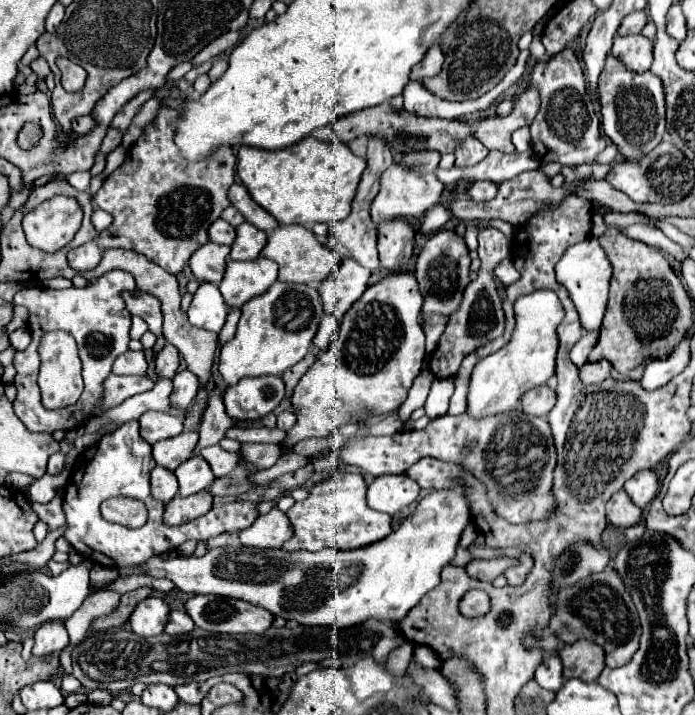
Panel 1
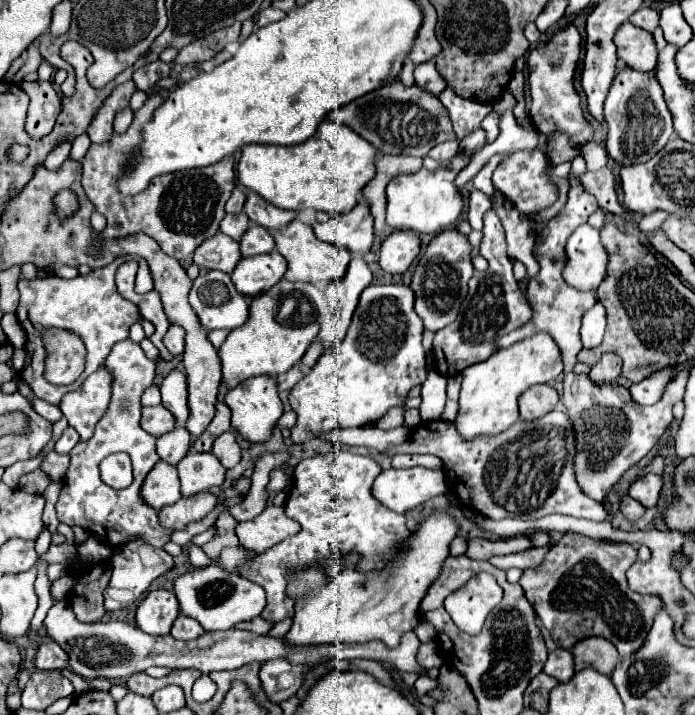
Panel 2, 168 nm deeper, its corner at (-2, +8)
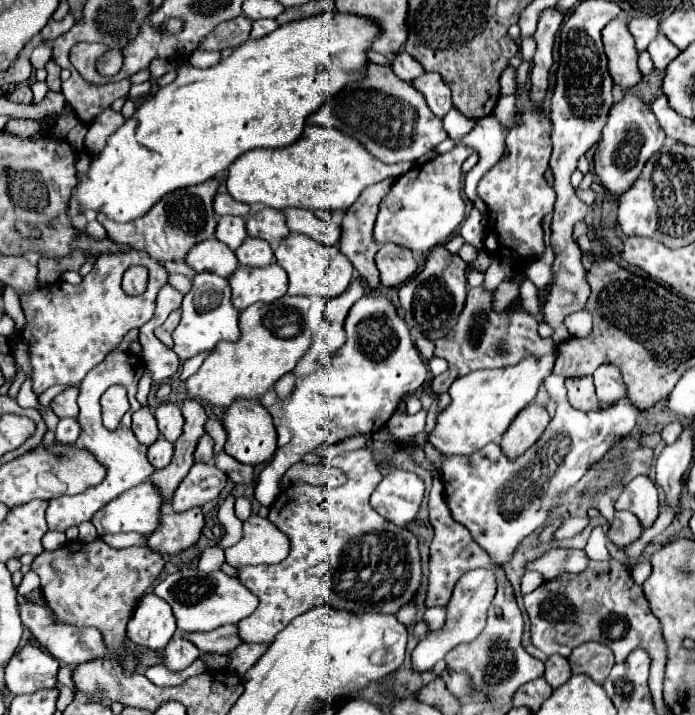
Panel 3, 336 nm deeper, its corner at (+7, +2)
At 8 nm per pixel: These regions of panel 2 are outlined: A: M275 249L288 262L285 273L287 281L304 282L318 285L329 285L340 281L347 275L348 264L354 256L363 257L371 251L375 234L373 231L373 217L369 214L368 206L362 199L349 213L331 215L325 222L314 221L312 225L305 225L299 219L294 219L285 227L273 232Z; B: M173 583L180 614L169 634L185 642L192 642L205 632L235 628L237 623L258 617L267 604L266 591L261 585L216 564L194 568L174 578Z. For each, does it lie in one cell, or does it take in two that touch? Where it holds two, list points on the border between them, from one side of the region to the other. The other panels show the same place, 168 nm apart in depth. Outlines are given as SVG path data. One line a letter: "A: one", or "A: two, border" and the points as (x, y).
A: two, border (311, 225), (313, 232), (318, 238), (345, 246), (355, 255)
B: two, border (180, 614), (193, 618), (205, 631)

